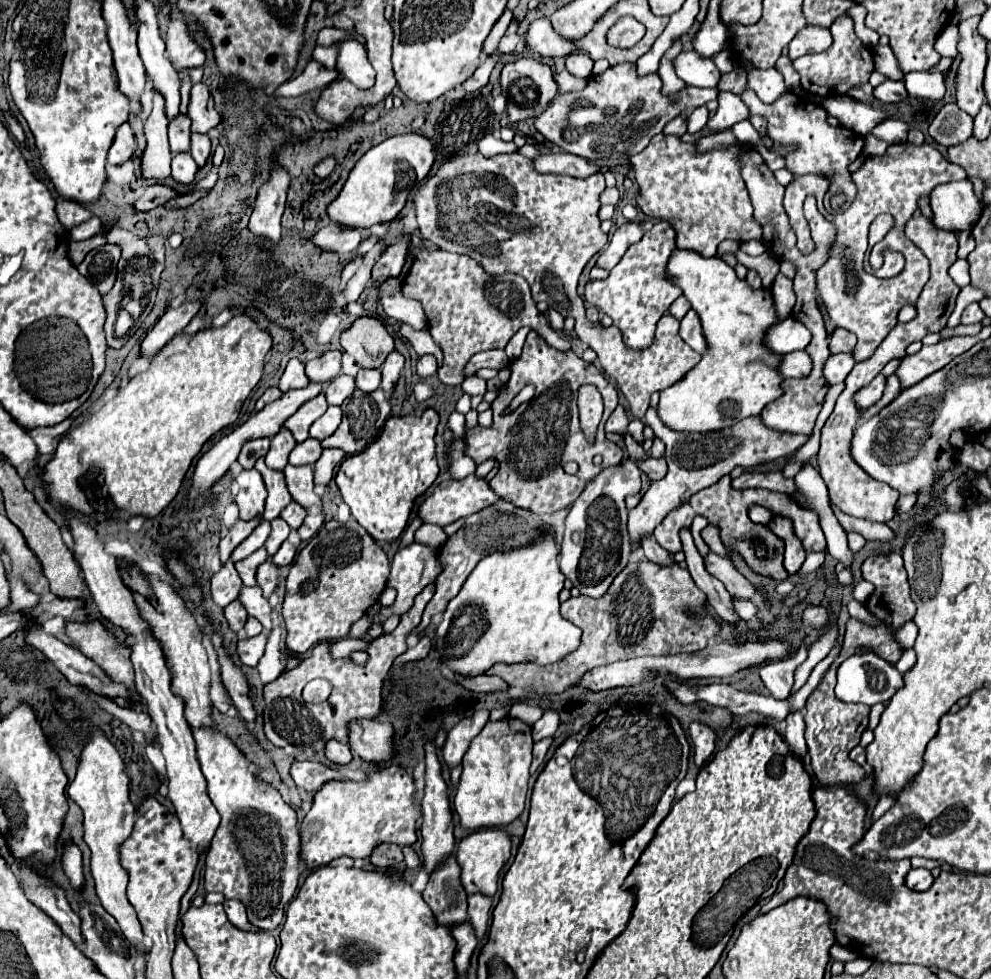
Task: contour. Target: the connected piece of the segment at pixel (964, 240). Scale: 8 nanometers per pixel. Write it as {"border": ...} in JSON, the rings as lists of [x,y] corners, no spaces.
{"border":[[[961,231],[957,233],[958,251],[957,257],[961,259],[967,258],[969,253],[975,249],[975,240],[969,231]]]}

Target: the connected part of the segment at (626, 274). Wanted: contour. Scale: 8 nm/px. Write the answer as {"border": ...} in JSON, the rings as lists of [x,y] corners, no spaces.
{"border":[[[659,221],[637,245],[631,245],[625,251],[625,257],[621,257],[607,279],[589,281],[585,287],[585,299],[613,319],[613,325],[621,331],[629,349],[647,349],[653,343],[659,317],[663,317],[669,305],[681,295],[681,289],[665,279],[665,263],[673,249],[675,231],[667,221]]]}

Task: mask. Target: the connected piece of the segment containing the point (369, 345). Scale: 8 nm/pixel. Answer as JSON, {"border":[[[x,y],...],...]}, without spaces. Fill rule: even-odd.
{"border":[[[359,317],[341,333],[341,347],[361,367],[381,367],[393,351],[393,337],[375,317]]]}

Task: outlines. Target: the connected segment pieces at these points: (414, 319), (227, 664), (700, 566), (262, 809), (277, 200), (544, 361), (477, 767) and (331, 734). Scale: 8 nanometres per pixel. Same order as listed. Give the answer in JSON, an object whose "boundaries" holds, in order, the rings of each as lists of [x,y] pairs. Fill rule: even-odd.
{"boundaries":[[[[389,277],[389,281],[383,281],[381,285],[377,285],[377,293],[379,293],[381,305],[389,317],[393,317],[397,321],[405,321],[413,329],[427,327],[427,319],[421,309],[421,303],[407,299],[401,293],[399,277]]],[[[211,637],[211,643],[217,651],[217,659],[219,659],[219,665],[221,665],[221,679],[223,679],[223,685],[227,689],[227,693],[231,695],[235,707],[239,709],[239,715],[245,719],[245,721],[253,721],[255,719],[255,709],[251,705],[251,699],[249,699],[249,685],[241,673],[239,667],[233,665],[233,661],[227,657],[227,653],[223,651],[223,643],[221,643],[221,637]]],[[[683,529],[681,531],[681,541],[683,541],[683,551],[685,551],[685,561],[687,561],[687,569],[695,581],[695,585],[707,595],[707,601],[709,605],[715,609],[715,613],[723,619],[723,621],[729,621],[729,623],[735,623],[739,617],[735,615],[733,611],[733,605],[731,605],[731,595],[727,593],[725,585],[721,581],[717,581],[707,569],[705,569],[705,563],[703,563],[703,557],[699,555],[695,543],[693,543],[693,537],[691,537],[691,531],[689,529]]],[[[203,725],[201,729],[191,727],[191,733],[197,743],[197,757],[207,779],[209,797],[221,815],[219,829],[205,859],[205,891],[217,891],[223,893],[225,899],[241,901],[253,925],[263,931],[275,931],[283,921],[285,905],[293,899],[299,881],[299,829],[295,823],[295,811],[283,801],[281,793],[271,783],[263,781],[253,771],[245,753],[217,725]]],[[[275,169],[271,179],[259,189],[255,209],[249,219],[249,231],[265,237],[273,243],[281,241],[281,215],[285,209],[285,197],[289,187],[289,175],[283,169]]],[[[535,331],[527,335],[523,353],[509,363],[509,371],[509,381],[499,387],[499,395],[491,403],[493,425],[467,429],[467,455],[477,465],[487,459],[497,461],[499,471],[497,477],[489,481],[489,487],[501,499],[517,507],[531,509],[537,515],[555,513],[569,507],[581,495],[581,489],[585,489],[585,485],[593,481],[593,477],[597,477],[601,469],[621,463],[623,449],[605,439],[605,421],[617,407],[617,389],[593,363],[583,361],[573,351],[561,353],[545,345]],[[583,383],[593,383],[605,401],[605,413],[602,414],[597,429],[597,441],[593,445],[585,441],[579,429],[577,389]],[[525,385],[535,385],[535,397],[519,405],[513,413],[503,415],[503,411],[511,405],[513,397]],[[595,455],[603,457],[601,467],[593,465]],[[567,461],[577,461],[581,471],[577,475],[567,475],[563,471],[563,463]]],[[[511,717],[487,723],[483,731],[471,741],[463,757],[463,773],[455,795],[455,811],[463,829],[477,831],[483,827],[503,827],[523,813],[531,747],[531,727]]],[[[427,585],[417,597],[415,597],[415,605],[409,609],[409,613],[405,613],[397,625],[397,629],[385,637],[373,639],[367,653],[369,653],[369,661],[365,665],[355,665],[349,657],[345,659],[331,659],[329,655],[329,643],[321,643],[313,649],[313,653],[301,661],[299,667],[281,673],[275,681],[267,683],[263,689],[263,701],[265,701],[265,711],[263,711],[263,721],[265,721],[265,735],[267,739],[287,751],[295,751],[301,753],[303,749],[311,747],[315,753],[325,749],[325,741],[329,739],[337,739],[337,741],[345,741],[349,743],[349,721],[355,719],[373,719],[379,717],[381,707],[383,707],[383,681],[387,677],[387,671],[391,667],[391,663],[405,653],[407,643],[405,637],[409,635],[409,631],[413,627],[419,625],[421,615],[425,605],[429,603],[429,599],[433,597],[435,587]],[[323,677],[333,685],[333,691],[329,695],[329,699],[325,703],[307,703],[301,695],[303,687],[311,681]]]]}

